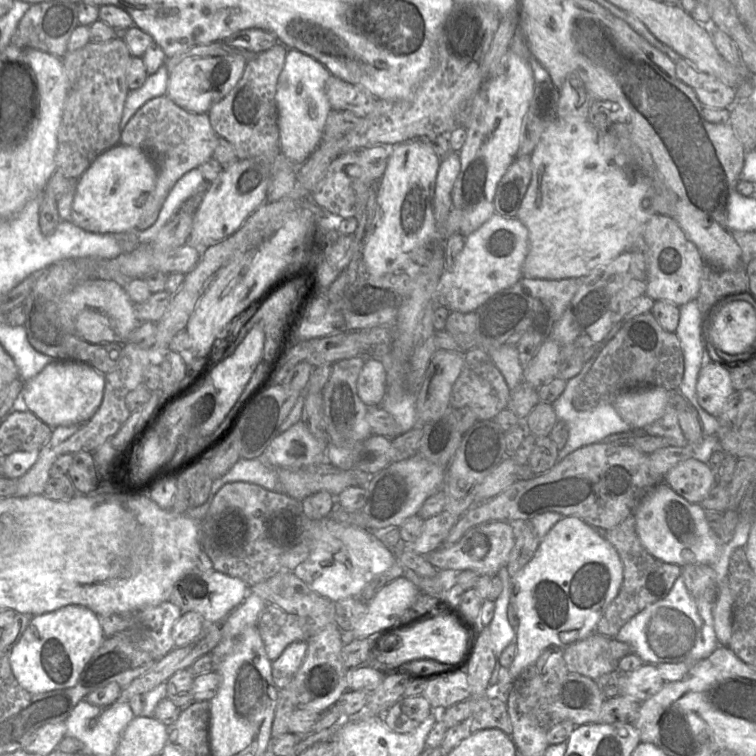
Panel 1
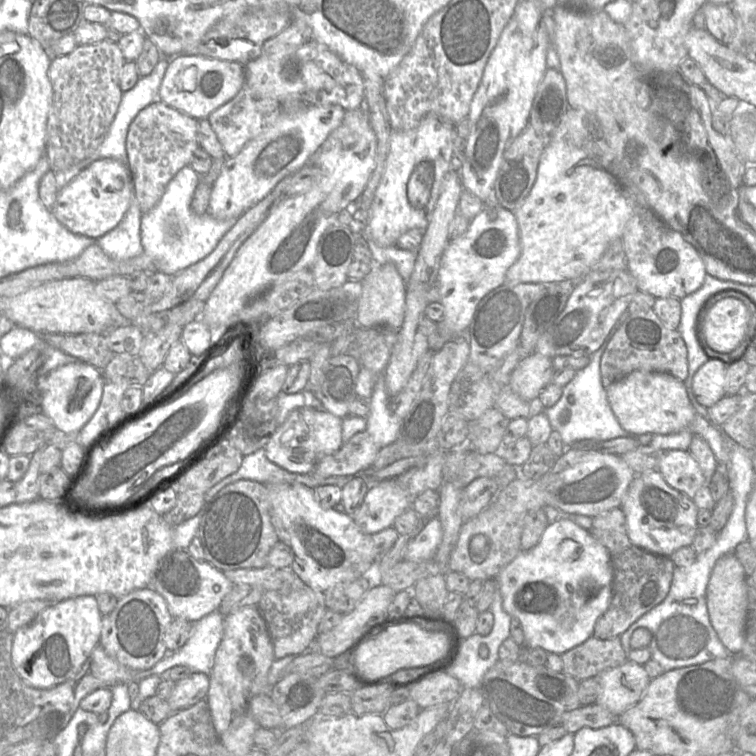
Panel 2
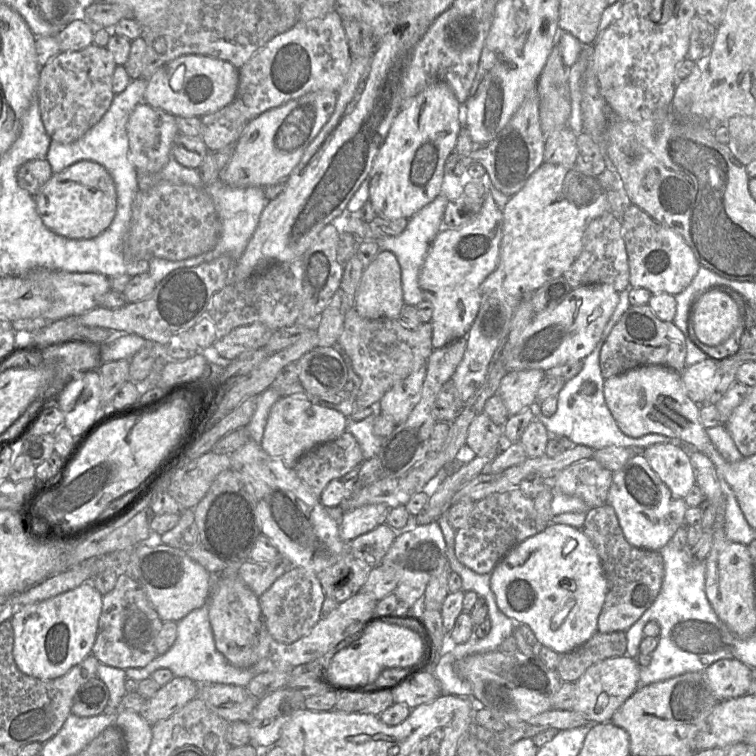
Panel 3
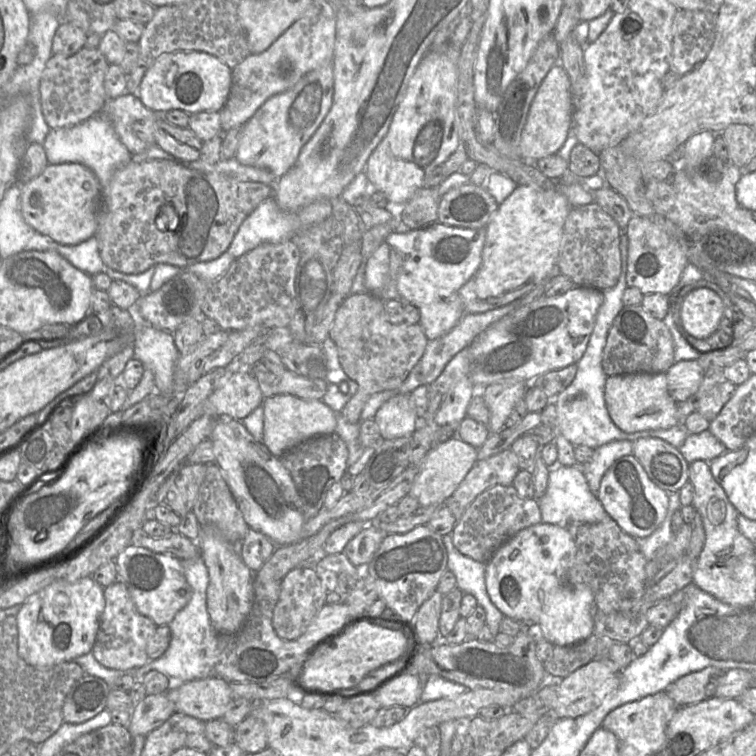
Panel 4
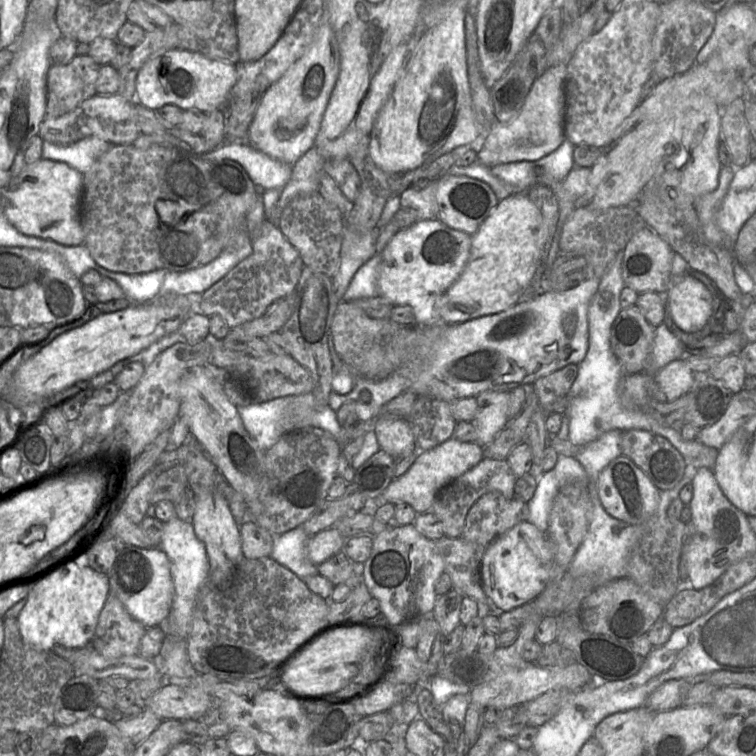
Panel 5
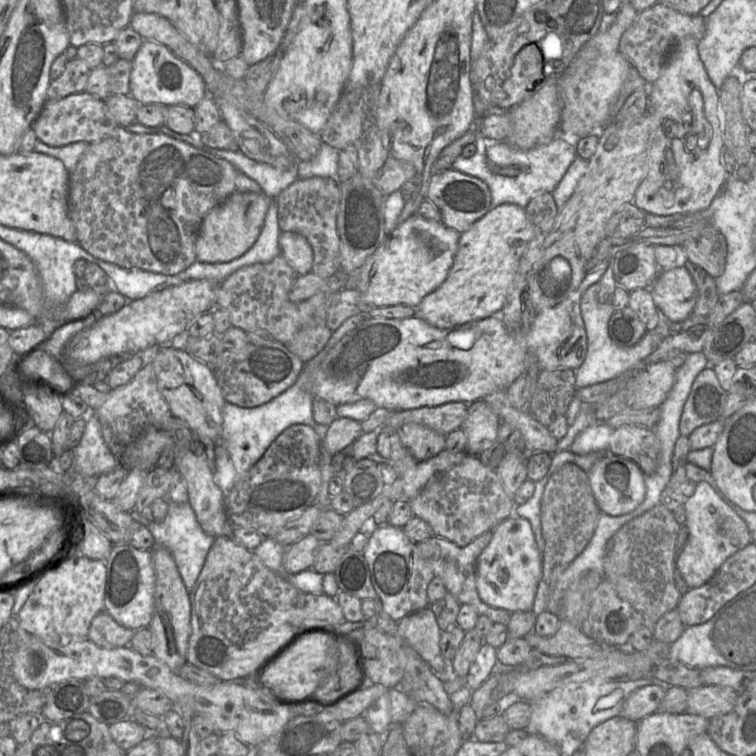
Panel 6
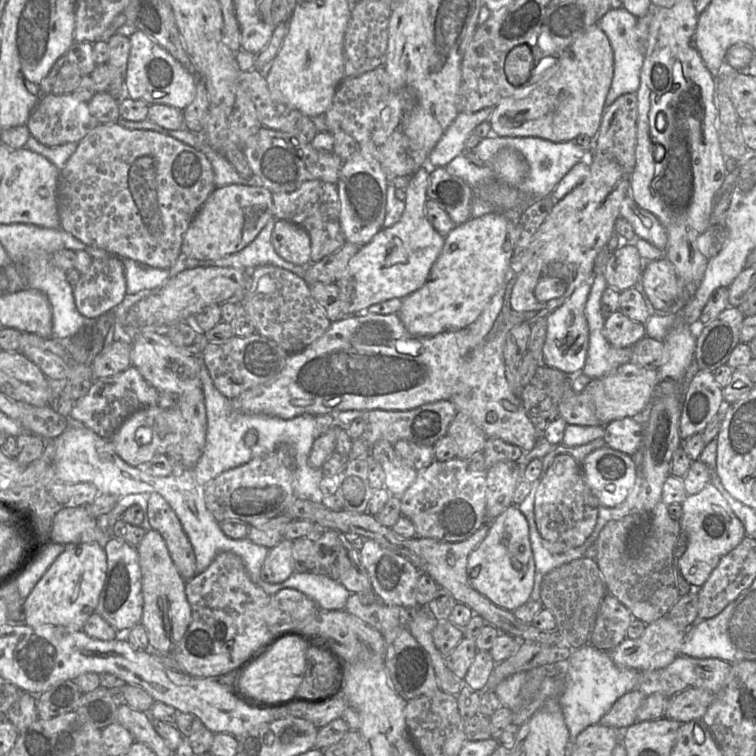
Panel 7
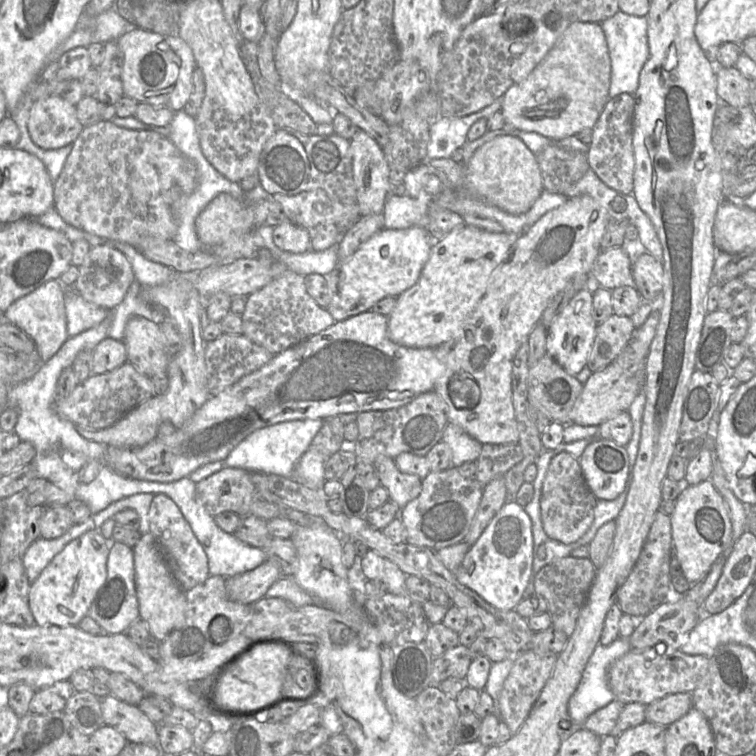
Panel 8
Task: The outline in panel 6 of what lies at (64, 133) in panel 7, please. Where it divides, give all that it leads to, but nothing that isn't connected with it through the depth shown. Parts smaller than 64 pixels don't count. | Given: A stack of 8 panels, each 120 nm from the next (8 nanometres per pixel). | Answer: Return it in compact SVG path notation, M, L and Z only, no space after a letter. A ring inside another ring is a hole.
M84 91L58 100L47 98L41 112L32 125L32 129L37 139L46 145L61 147L78 141L84 141L88 144L98 142L109 135L117 126L105 101Z

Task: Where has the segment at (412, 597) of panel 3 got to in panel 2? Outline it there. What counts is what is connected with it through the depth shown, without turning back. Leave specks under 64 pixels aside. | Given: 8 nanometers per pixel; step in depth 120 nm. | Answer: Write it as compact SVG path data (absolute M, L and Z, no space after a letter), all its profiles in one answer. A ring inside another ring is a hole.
M435 516L426 522L419 534L408 544L404 560L421 562L434 558L442 537L442 523L438 516Z

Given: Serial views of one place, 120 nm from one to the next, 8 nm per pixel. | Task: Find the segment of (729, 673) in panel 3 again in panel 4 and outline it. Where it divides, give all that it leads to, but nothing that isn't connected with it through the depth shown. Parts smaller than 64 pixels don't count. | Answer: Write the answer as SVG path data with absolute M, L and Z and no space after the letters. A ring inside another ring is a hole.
M709 666L682 676L665 691L679 707L695 704L714 696L717 680L723 672L725 671Z

